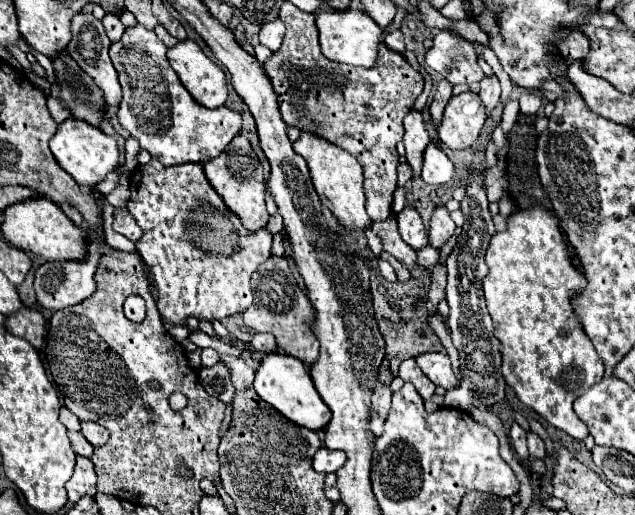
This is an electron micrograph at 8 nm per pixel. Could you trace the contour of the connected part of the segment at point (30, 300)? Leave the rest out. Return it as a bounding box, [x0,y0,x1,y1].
[18,268,36,308]

